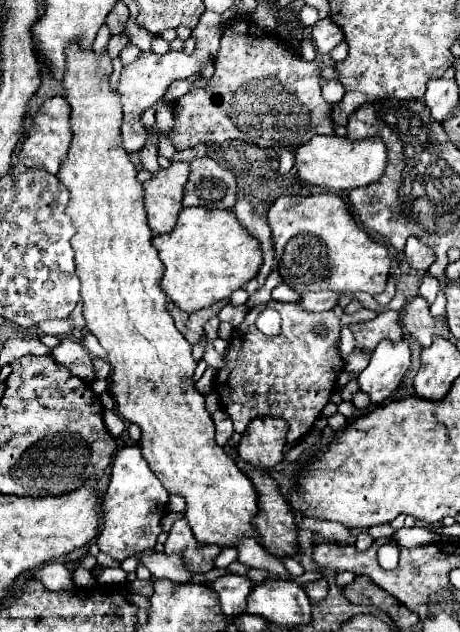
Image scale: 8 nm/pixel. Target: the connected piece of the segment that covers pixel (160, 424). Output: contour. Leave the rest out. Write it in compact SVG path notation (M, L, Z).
M73 42L69 48L67 48L67 68L65 68L65 74L63 74L63 88L65 88L65 98L67 102L71 104L71 130L73 130L73 140L71 140L71 146L69 146L69 156L67 160L61 164L61 170L57 172L57 178L59 182L69 190L69 204L67 204L67 216L73 220L77 232L73 234L71 238L71 248L75 250L75 272L81 280L81 302L83 302L83 316L87 320L87 328L93 336L97 336L97 340L101 342L101 346L109 352L109 364L113 366L113 376L111 376L111 384L109 384L109 390L119 406L119 414L123 418L127 418L129 422L137 424L141 428L141 450L143 450L143 456L149 464L149 468L155 472L155 476L161 480L161 484L167 488L169 494L179 494L185 498L187 502L187 508L185 508L185 518L189 520L189 526L195 534L195 538L199 542L207 542L207 544L219 544L223 548L229 548L235 544L235 540L243 534L247 536L255 536L255 528L251 524L251 520L255 518L257 514L257 492L251 484L251 480L237 468L237 464L233 462L233 458L221 448L215 444L215 426L213 426L213 420L209 416L209 412L205 410L205 398L203 394L197 392L195 388L195 380L193 380L193 372L195 372L195 366L197 362L191 358L191 344L183 338L183 334L175 328L173 324L173 318L169 316L167 312L167 296L165 292L161 290L159 282L161 282L161 276L163 276L163 264L159 260L159 254L157 250L151 246L151 230L147 226L147 218L145 218L145 206L143 206L143 188L141 184L137 182L137 168L133 166L133 162L129 160L129 154L125 152L125 148L121 146L121 96L117 94L117 90L111 88L109 84L109 76L113 72L113 64L111 64L111 56L107 52L93 52L93 50L85 50L81 48L79 42Z

